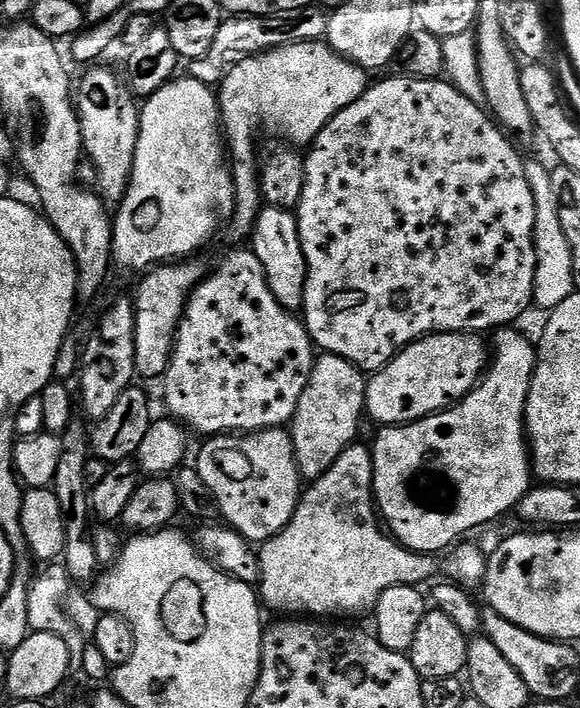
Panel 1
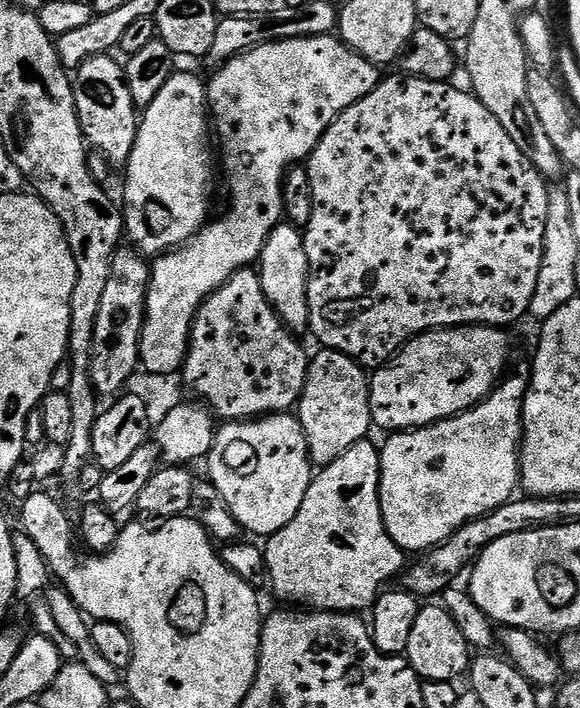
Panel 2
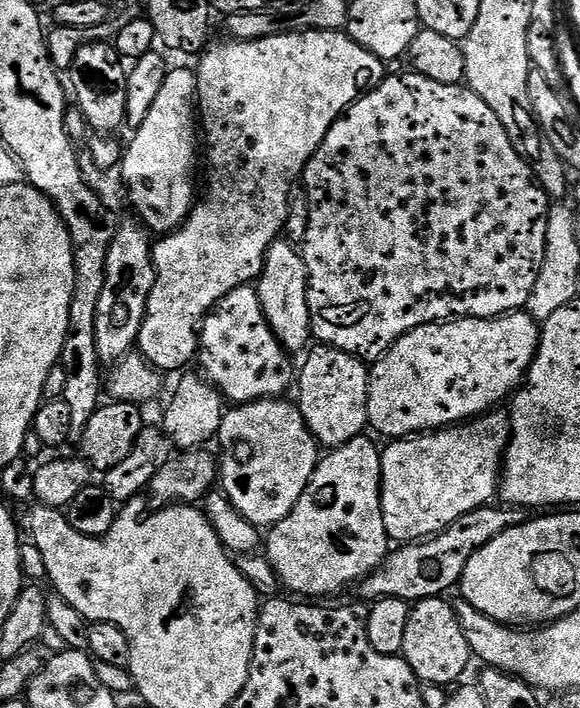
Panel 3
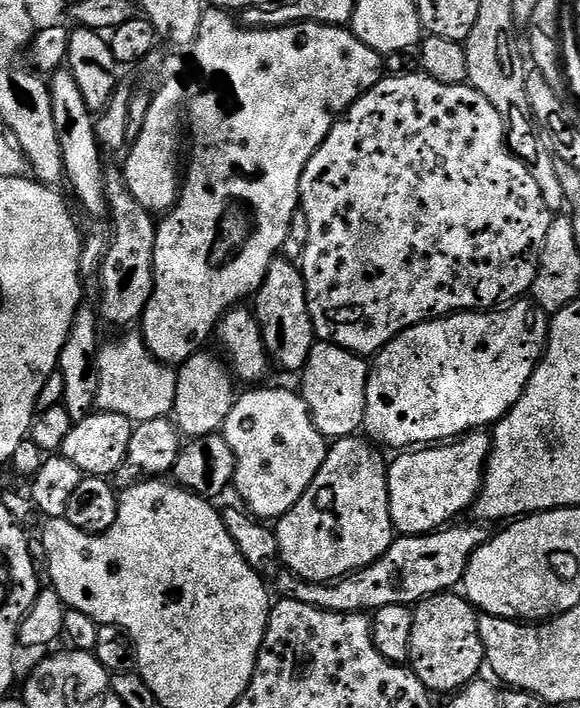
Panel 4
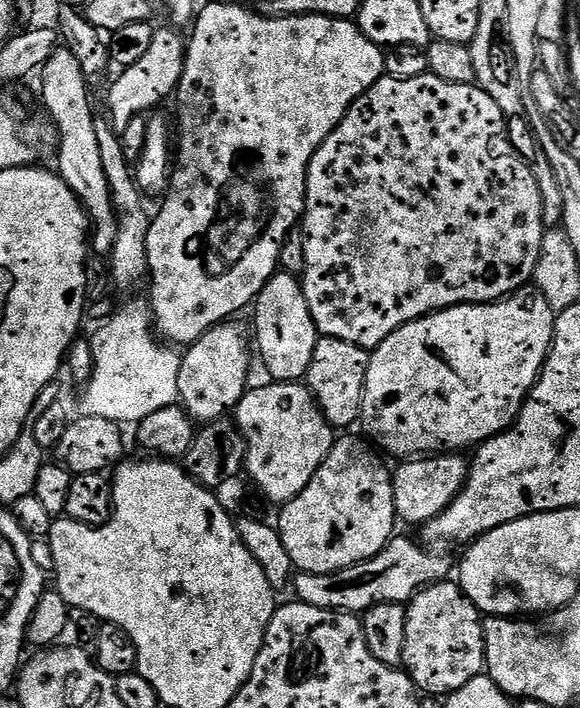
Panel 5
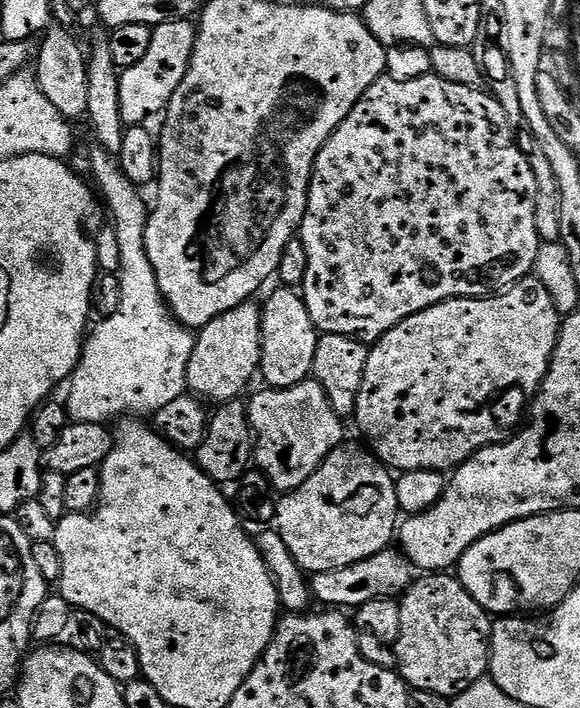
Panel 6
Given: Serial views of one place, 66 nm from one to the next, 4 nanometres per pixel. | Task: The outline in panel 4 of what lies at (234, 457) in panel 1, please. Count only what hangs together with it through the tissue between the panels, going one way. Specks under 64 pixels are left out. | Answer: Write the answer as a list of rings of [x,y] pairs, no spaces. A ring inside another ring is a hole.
[[[252,386],[249,392],[241,391],[236,397],[234,406],[230,410],[230,414],[224,423],[222,434],[226,438],[226,442],[230,442],[230,448],[234,450],[236,455],[236,479],[234,481],[234,492],[241,496],[243,507],[251,512],[253,516],[265,521],[272,522],[277,518],[284,516],[291,508],[296,505],[298,498],[302,498],[302,494],[310,486],[310,482],[314,482],[314,474],[318,474],[318,470],[322,466],[322,462],[328,456],[328,449],[330,447],[329,441],[318,430],[318,426],[314,426],[314,418],[310,414],[310,410],[306,406],[303,396],[299,391],[288,388],[264,388],[268,386]]]

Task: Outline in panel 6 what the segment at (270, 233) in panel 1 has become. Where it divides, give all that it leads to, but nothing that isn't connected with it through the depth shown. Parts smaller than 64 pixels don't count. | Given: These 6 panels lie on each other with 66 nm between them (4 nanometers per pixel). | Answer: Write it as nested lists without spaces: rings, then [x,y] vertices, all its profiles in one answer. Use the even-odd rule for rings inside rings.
[[[283,286],[277,287],[277,292],[268,296],[268,301],[263,301],[260,317],[262,318],[262,346],[260,347],[259,375],[264,376],[264,384],[269,388],[289,388],[300,384],[312,376],[312,363],[318,333],[315,322],[304,305],[304,297],[299,291]]]

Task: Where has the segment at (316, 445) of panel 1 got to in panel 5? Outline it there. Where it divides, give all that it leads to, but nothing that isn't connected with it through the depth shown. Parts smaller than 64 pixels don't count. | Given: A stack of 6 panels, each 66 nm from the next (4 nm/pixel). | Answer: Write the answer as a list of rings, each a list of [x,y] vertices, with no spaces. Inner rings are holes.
[[[320,336],[316,341],[314,358],[310,362],[310,370],[306,377],[306,387],[312,391],[317,406],[333,429],[351,429],[348,427],[352,423],[355,425],[360,419],[369,355],[369,349],[342,342],[338,338]]]

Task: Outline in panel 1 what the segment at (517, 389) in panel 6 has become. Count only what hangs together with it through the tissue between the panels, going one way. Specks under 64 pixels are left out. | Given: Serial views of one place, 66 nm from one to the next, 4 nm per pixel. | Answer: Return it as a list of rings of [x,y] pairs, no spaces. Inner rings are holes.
[[[433,332],[430,336],[423,336],[421,340],[406,345],[389,364],[367,377],[367,415],[373,416],[380,426],[412,424],[415,420],[433,416],[435,412],[443,412],[457,404],[479,384],[490,363],[489,345],[484,345],[480,340],[483,339],[479,335],[470,332]]]

